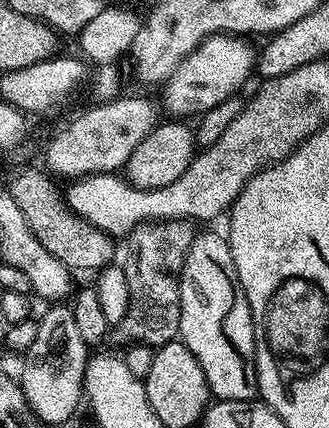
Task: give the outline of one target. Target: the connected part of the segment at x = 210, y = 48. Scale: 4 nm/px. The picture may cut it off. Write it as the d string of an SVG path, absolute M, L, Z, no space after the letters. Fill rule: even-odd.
M230 36L209 37L190 56L181 60L181 65L171 73L164 85L173 112L197 112L204 114L227 97L234 95L241 82L255 66L254 49L248 48L242 39Z

